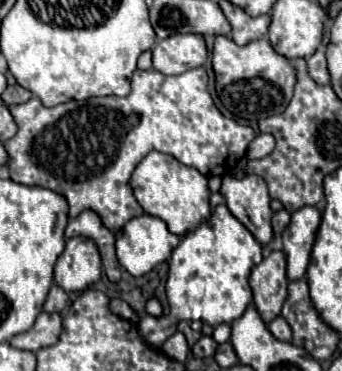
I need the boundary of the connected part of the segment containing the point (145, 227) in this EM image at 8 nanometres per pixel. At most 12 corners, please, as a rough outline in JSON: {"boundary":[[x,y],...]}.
{"boundary":[[159,217],[117,233],[117,259],[133,277],[169,259],[179,237]]}

